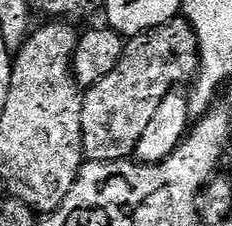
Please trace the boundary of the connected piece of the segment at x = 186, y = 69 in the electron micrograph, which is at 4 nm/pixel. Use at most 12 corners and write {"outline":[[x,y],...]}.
{"outline":[[175,18],[125,41],[82,97],[82,155],[134,156],[169,92],[198,75]]}

